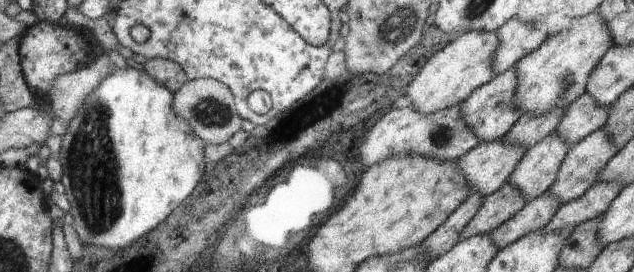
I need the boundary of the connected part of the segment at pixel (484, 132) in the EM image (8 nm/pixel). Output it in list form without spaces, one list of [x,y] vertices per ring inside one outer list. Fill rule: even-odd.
[[[513,67],[498,73],[461,103],[460,112],[466,124],[480,137],[480,141],[488,142],[503,138],[523,114],[514,104],[516,83],[516,69]]]

